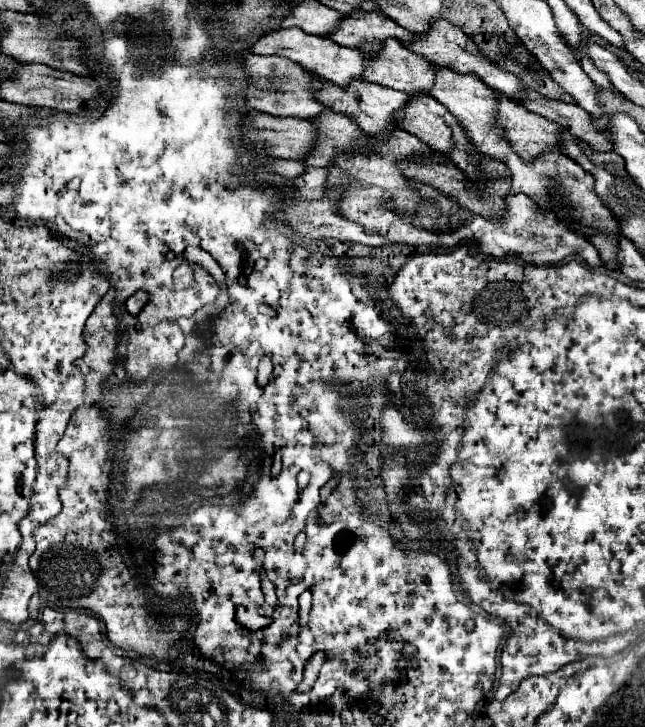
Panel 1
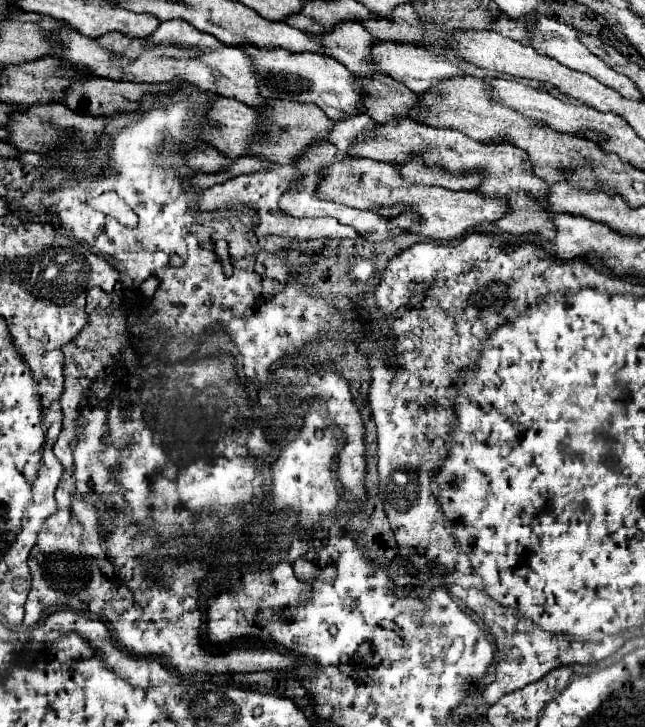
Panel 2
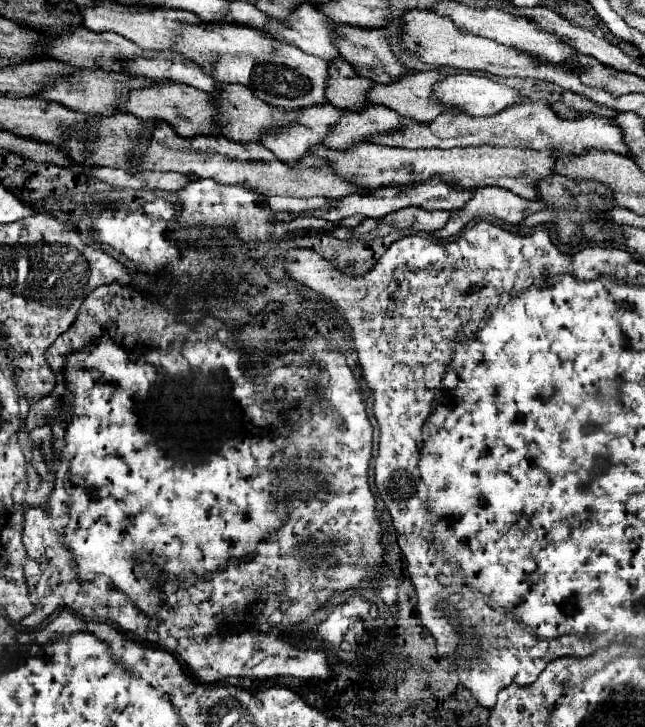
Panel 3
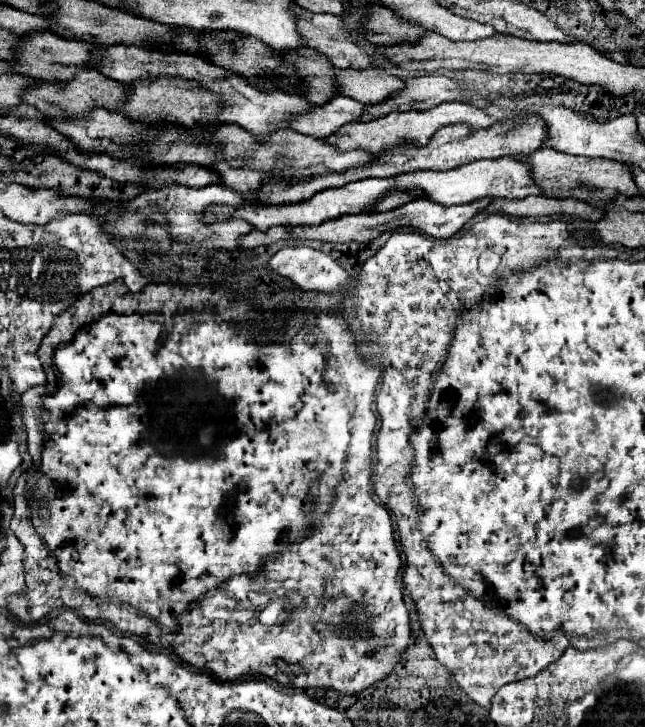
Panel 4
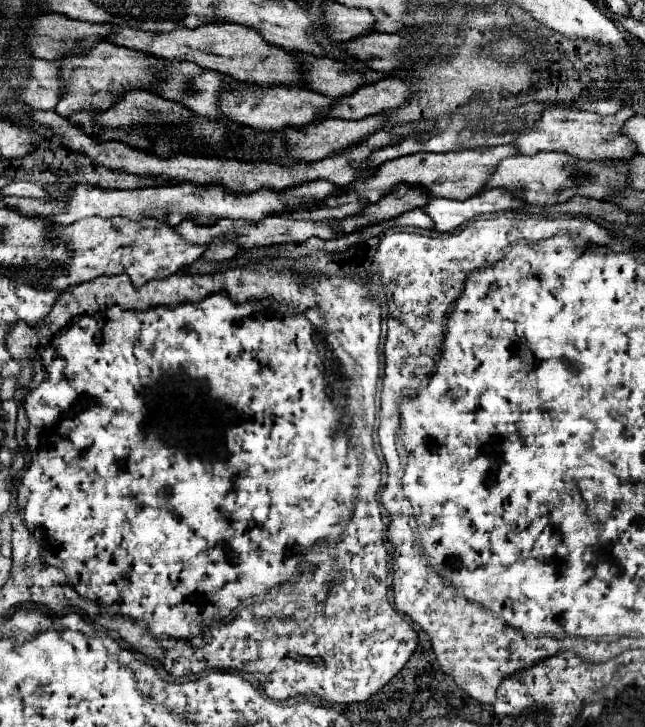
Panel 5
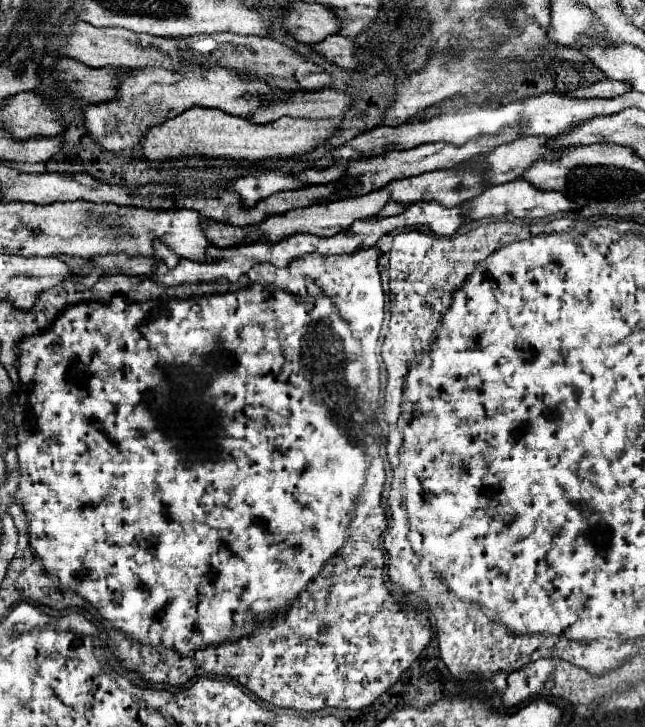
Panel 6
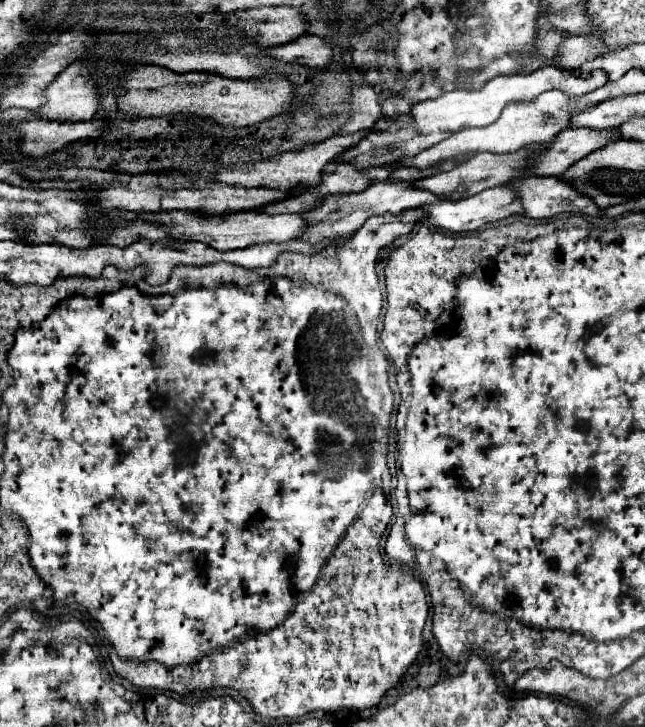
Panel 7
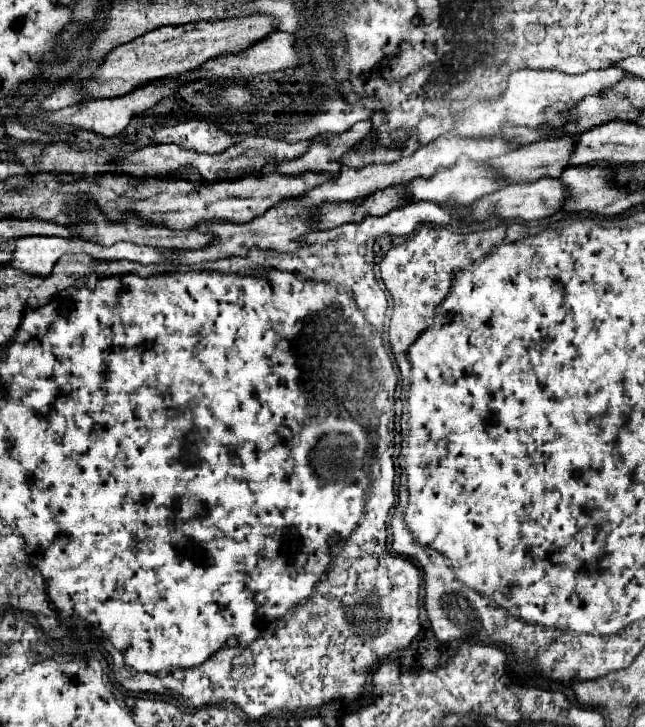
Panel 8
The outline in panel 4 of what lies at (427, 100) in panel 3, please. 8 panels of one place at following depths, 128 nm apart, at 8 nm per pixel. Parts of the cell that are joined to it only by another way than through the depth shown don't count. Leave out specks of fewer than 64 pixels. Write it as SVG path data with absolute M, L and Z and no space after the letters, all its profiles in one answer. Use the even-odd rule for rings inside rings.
M372 68L366 72L336 70L336 80L340 80L340 94L350 96L362 104L384 102L392 92L404 88L404 80L388 76L380 68Z

